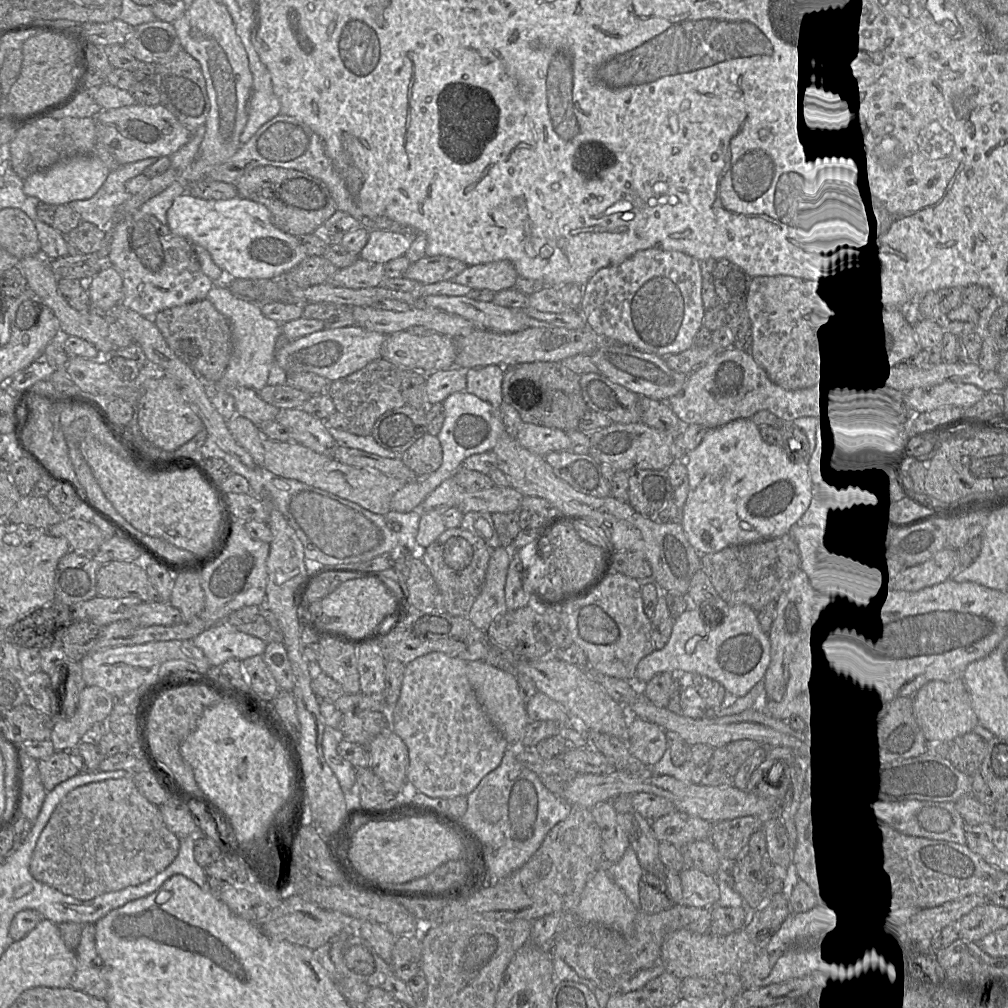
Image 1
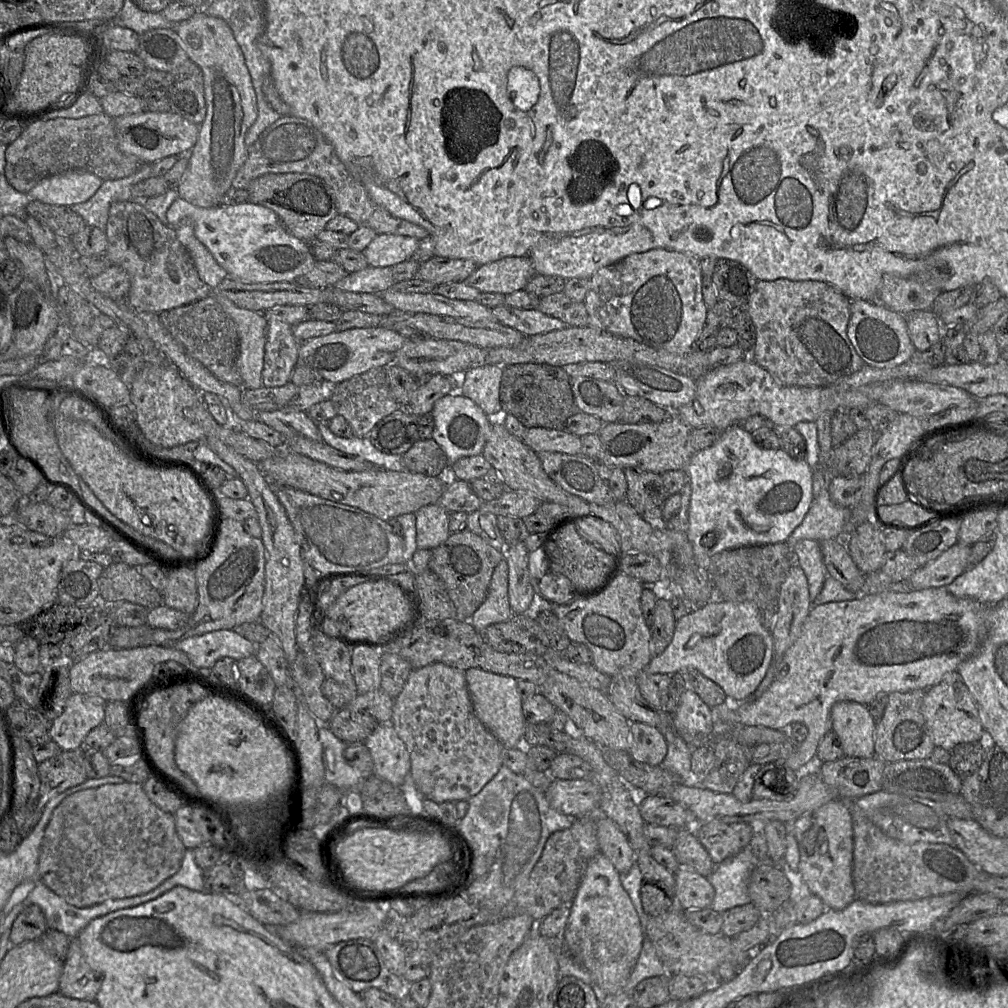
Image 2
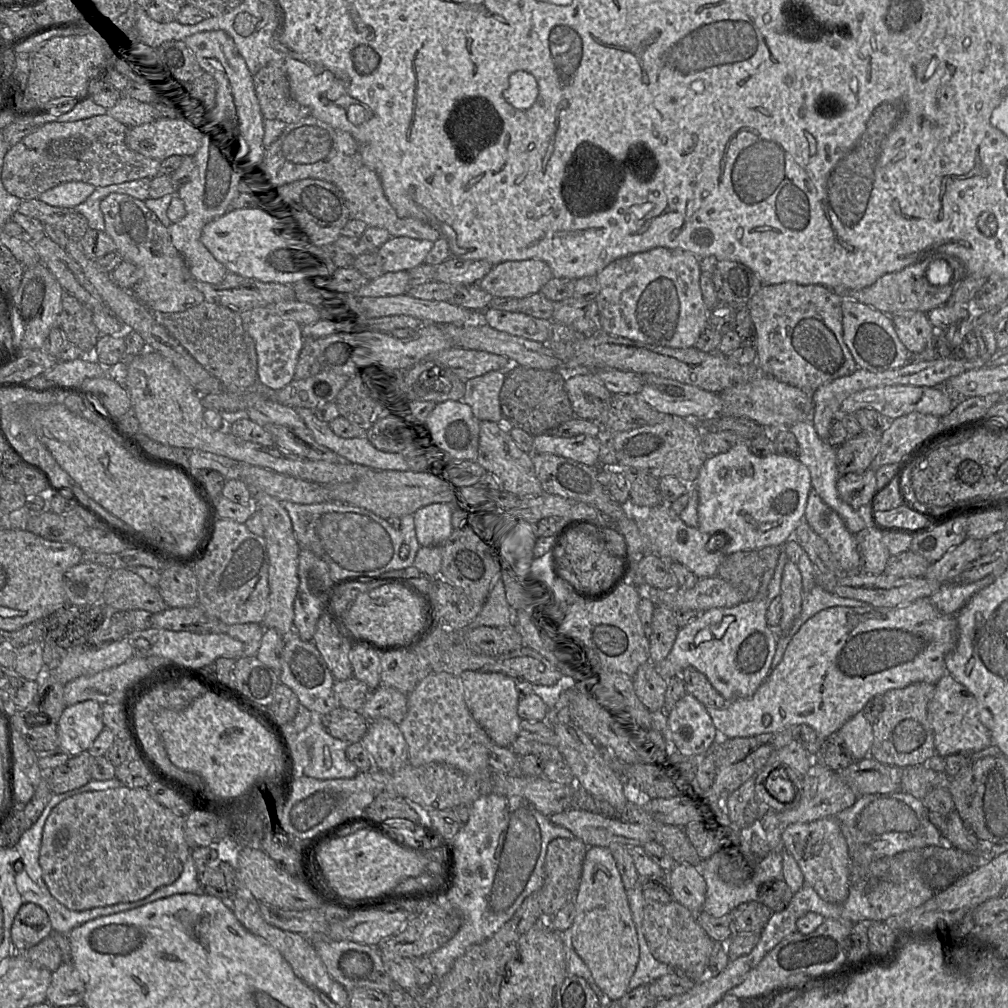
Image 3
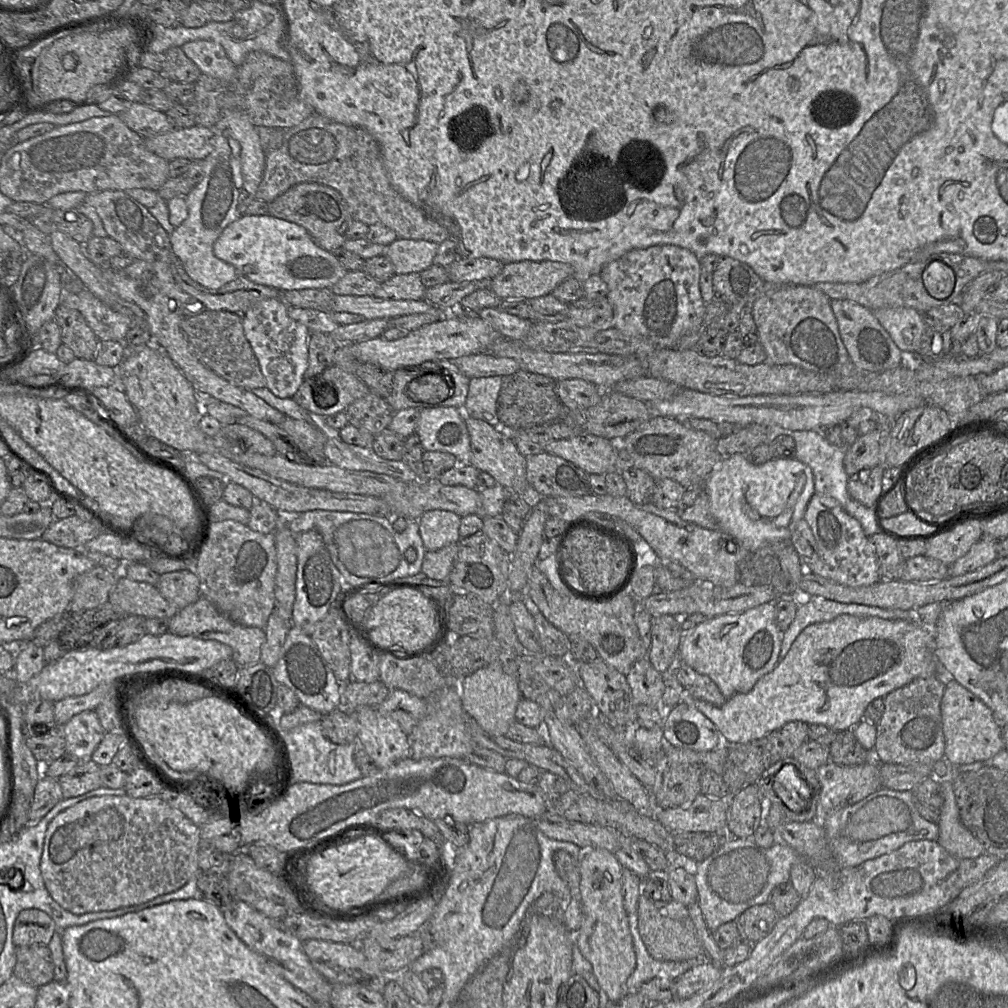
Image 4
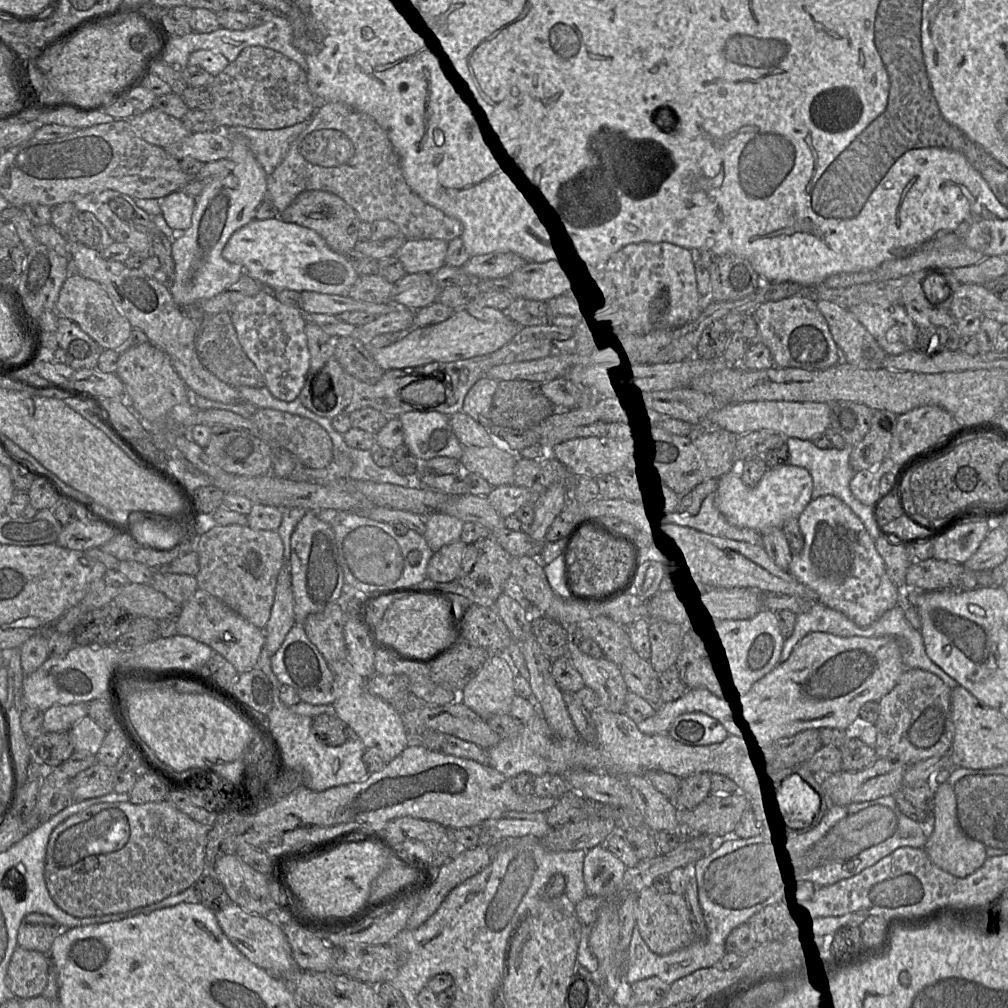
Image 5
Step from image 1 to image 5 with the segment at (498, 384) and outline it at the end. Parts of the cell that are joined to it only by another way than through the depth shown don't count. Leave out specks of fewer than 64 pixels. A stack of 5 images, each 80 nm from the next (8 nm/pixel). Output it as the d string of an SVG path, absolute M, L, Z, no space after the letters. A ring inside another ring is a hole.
M485 376L478 380L468 391L462 410L486 428L493 423L490 419L490 407L499 381Z

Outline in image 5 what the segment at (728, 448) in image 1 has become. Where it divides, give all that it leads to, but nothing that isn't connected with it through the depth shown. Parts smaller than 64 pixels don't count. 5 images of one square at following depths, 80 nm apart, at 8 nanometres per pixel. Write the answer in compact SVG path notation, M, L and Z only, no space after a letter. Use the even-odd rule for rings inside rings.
M790 464L767 469L759 482L749 487L741 480L739 469L732 469L718 479L715 505L727 521L740 528L764 530L781 528L785 521L797 519L811 501L813 481L807 469Z

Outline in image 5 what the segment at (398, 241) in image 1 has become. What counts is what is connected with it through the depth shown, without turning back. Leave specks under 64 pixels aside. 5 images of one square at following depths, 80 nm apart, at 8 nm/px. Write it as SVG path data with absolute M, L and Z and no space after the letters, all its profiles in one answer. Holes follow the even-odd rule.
M439 239L407 240L395 253L407 274L432 273L445 265L448 243Z

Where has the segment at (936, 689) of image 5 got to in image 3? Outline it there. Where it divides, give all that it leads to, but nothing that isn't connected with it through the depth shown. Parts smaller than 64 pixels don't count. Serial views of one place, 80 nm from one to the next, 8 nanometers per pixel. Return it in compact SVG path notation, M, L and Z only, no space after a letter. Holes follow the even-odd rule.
M919 682L904 688L887 691L884 708L876 723L873 724L873 743L870 756L877 761L904 768L926 765L926 761L937 754L934 730L928 718L927 707L935 693L935 684Z

